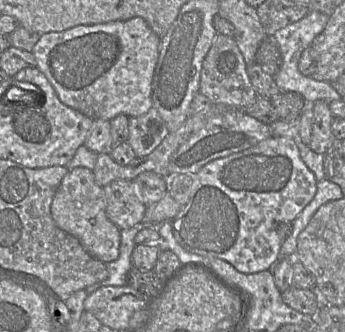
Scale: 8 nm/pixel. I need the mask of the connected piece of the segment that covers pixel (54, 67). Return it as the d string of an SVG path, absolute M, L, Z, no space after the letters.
M141 17L94 25L78 25L61 32L42 34L31 53L36 67L45 75L60 101L92 120L112 120L124 114L138 117L153 106L152 80L159 57L161 38Z

